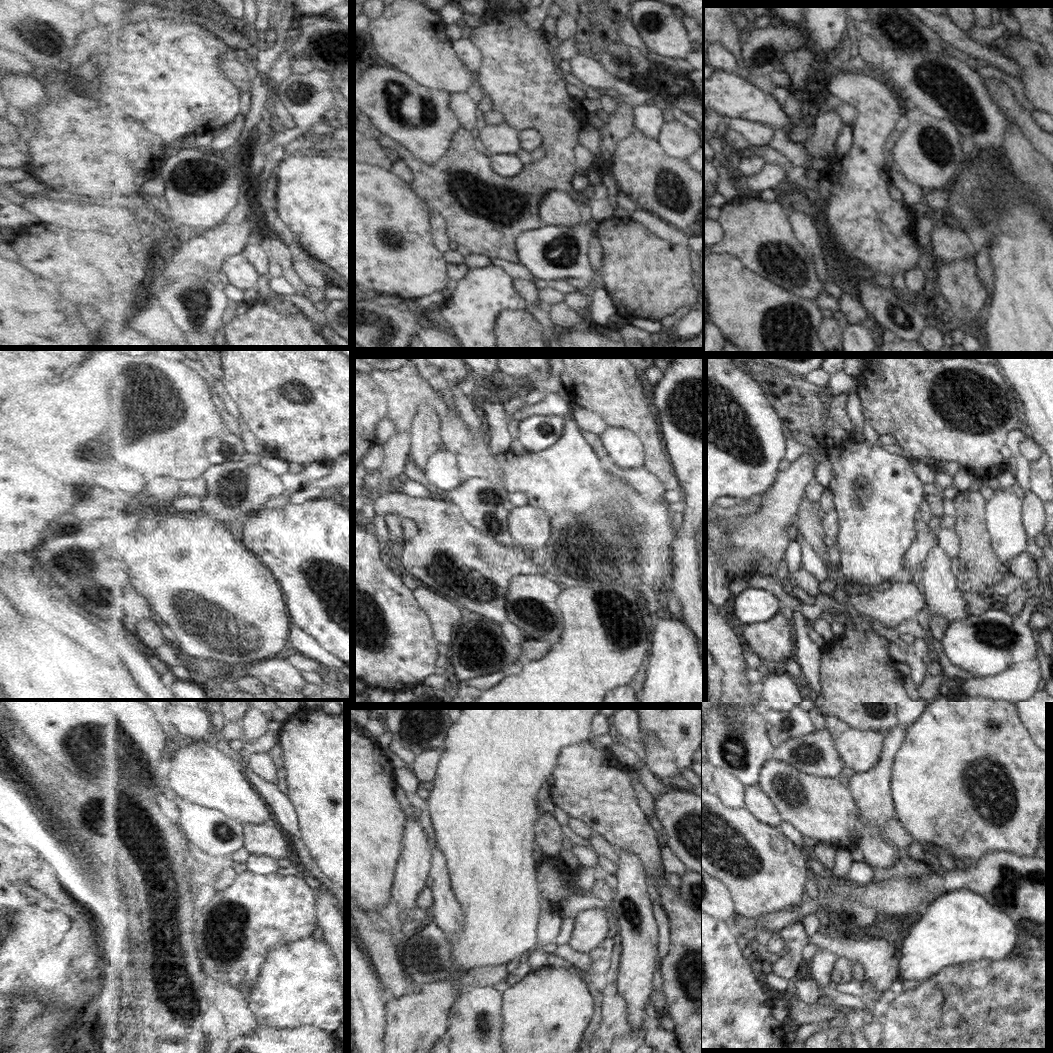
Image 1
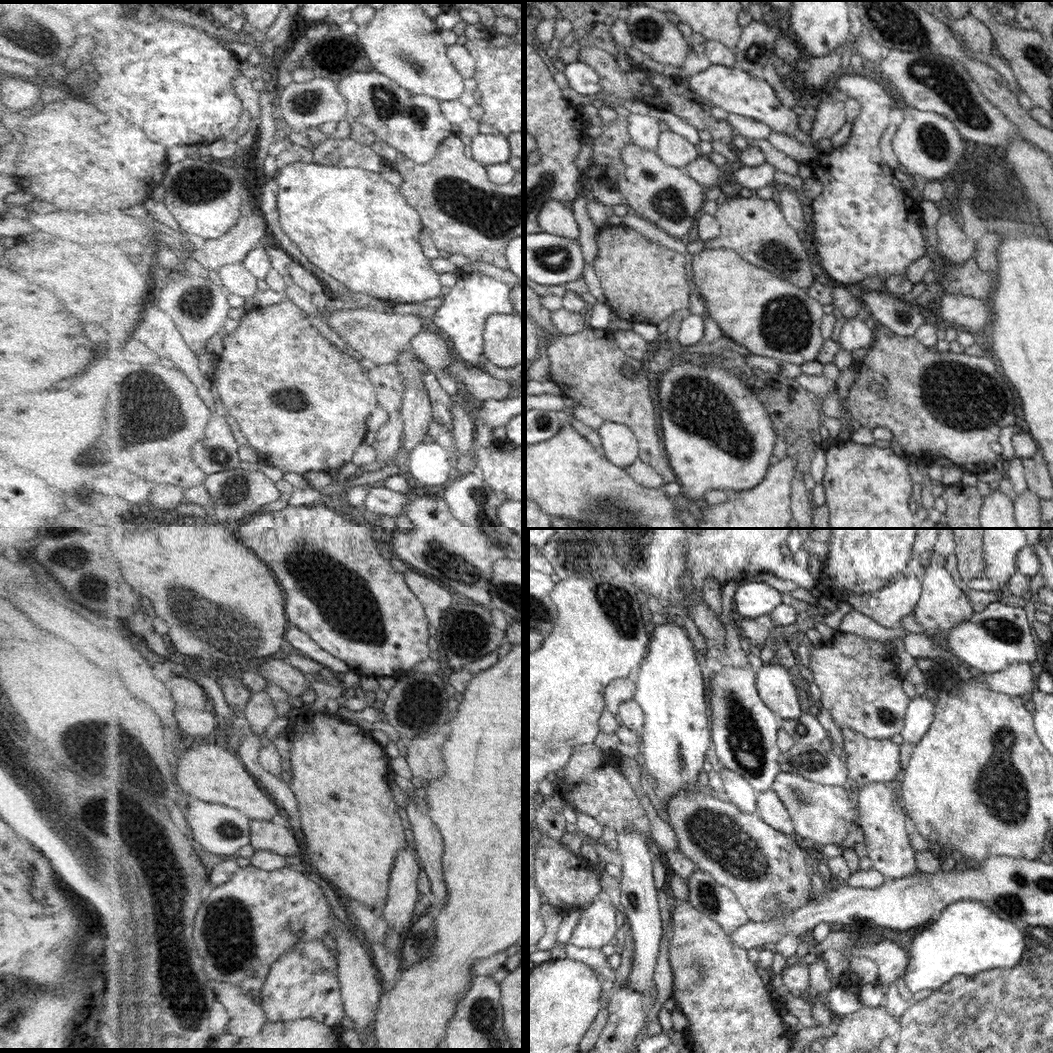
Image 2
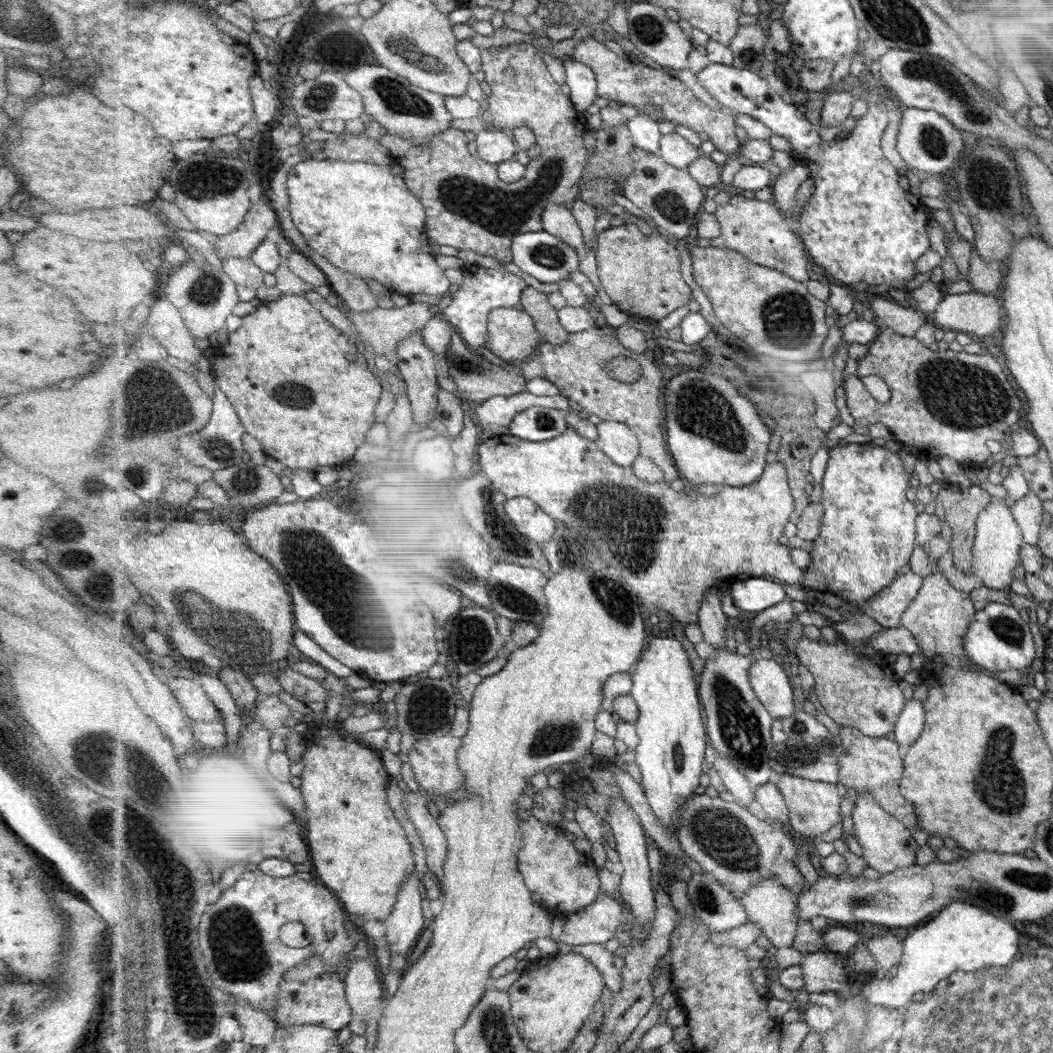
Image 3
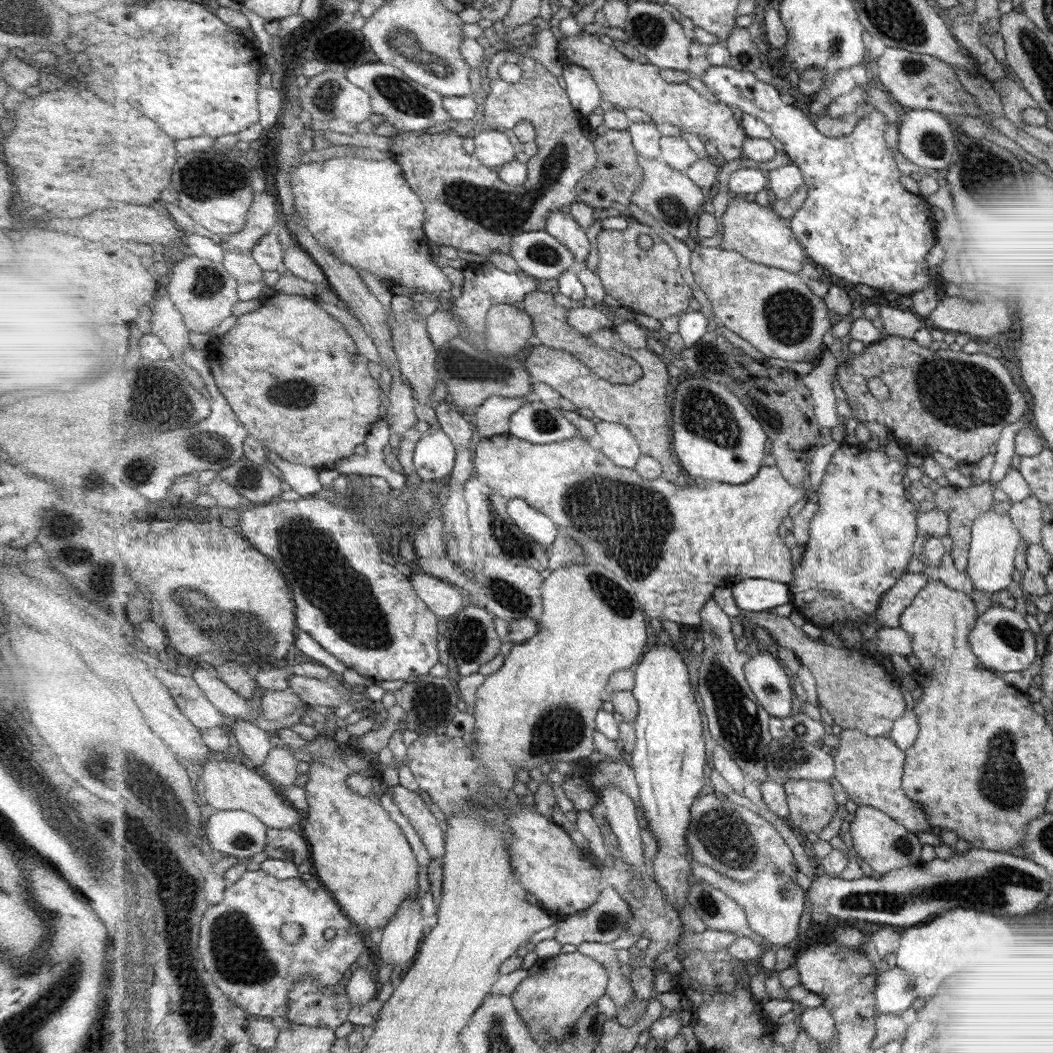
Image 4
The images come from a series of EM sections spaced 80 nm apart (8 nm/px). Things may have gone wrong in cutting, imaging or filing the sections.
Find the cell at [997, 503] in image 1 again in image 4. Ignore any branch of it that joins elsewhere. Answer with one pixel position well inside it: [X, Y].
[994, 540]

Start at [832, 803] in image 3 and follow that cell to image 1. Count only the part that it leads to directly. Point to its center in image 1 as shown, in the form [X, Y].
[823, 810]

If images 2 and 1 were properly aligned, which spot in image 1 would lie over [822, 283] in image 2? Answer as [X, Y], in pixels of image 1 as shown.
[825, 288]

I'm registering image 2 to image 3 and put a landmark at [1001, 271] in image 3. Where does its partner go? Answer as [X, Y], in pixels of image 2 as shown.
[1001, 273]

